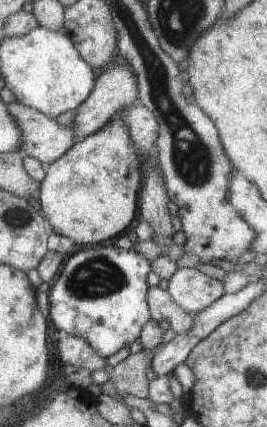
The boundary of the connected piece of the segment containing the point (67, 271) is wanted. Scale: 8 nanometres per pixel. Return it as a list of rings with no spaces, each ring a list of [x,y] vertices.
[[[116,246],[81,249],[67,255],[65,263],[48,290],[49,317],[58,331],[83,337],[101,357],[109,358],[121,348],[132,344],[141,334],[143,325],[152,319],[147,301],[150,285],[147,283],[150,261],[135,250],[124,250]]]

